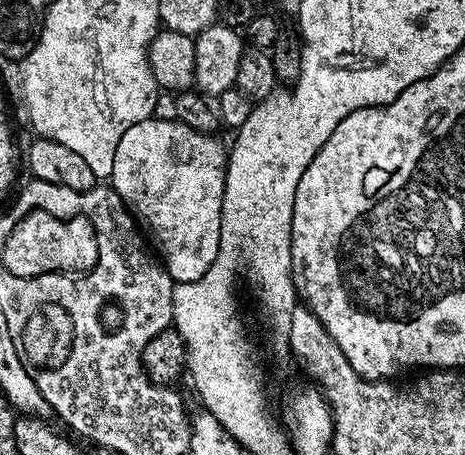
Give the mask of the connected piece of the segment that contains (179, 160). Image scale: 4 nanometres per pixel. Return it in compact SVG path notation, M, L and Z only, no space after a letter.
M151 117L140 121L132 125L132 129L124 133L124 137L120 137L120 145L116 145L116 157L112 161L109 182L131 212L143 224L146 222L154 230L161 262L175 284L195 283L200 277L204 277L204 273L208 273L212 261L216 261L220 245L228 151L227 148L222 148L220 140L197 131L190 123L179 122L174 117L158 118Z

